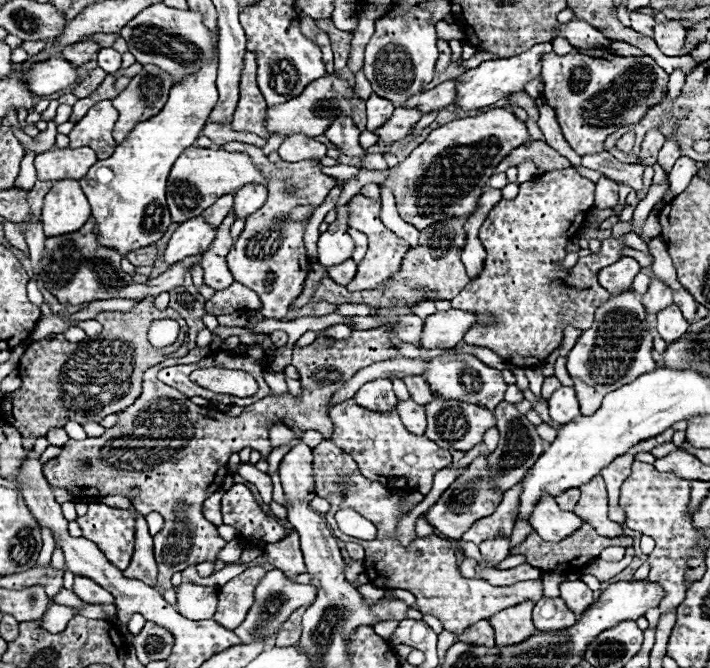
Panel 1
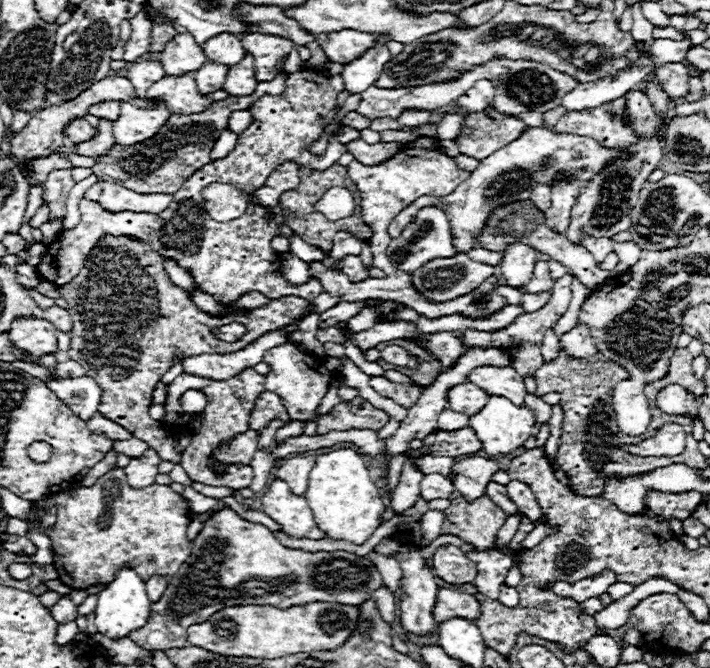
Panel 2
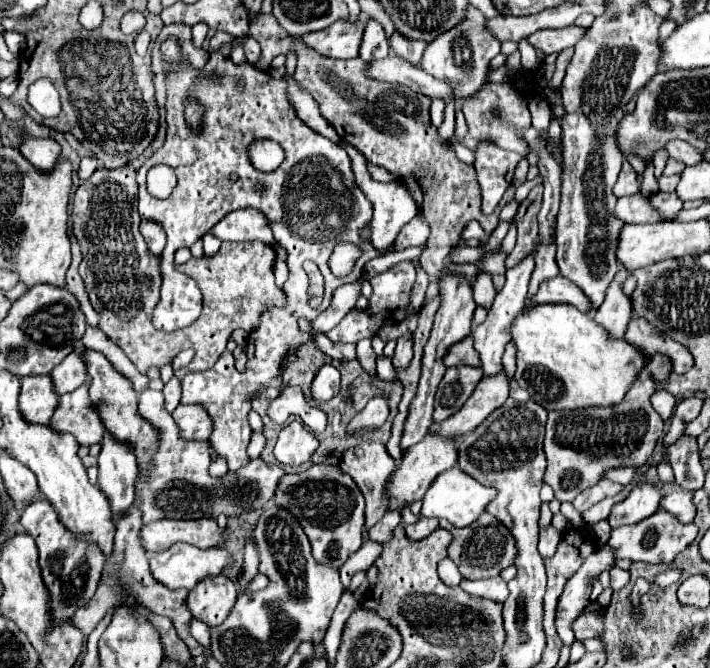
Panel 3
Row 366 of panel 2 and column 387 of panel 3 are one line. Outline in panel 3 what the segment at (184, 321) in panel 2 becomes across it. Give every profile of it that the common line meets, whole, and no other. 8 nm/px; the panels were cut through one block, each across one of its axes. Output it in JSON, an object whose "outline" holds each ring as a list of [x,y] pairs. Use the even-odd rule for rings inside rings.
{"outline":[[[260,14],[250,24],[250,36],[260,42],[262,46],[262,60],[258,68],[266,70],[272,58],[278,54],[288,54],[290,50],[296,52],[298,70],[300,70],[300,84],[314,96],[320,104],[322,116],[328,120],[330,126],[338,132],[340,140],[352,144],[356,150],[364,154],[364,158],[372,164],[384,166],[400,180],[404,180],[408,192],[412,194],[418,210],[426,214],[430,222],[432,234],[428,238],[428,248],[420,256],[422,268],[430,276],[438,276],[444,268],[444,258],[448,256],[450,248],[454,248],[460,240],[462,228],[470,220],[478,220],[486,234],[490,234],[498,226],[500,208],[514,198],[514,186],[508,186],[504,192],[496,212],[490,216],[482,214],[480,208],[480,186],[476,182],[476,170],[470,164],[464,164],[456,158],[452,142],[456,138],[442,140],[438,130],[430,126],[430,98],[414,92],[400,84],[376,82],[366,78],[366,62],[360,58],[352,60],[334,60],[328,56],[310,50],[302,38],[290,36],[274,18],[274,14]]]}

